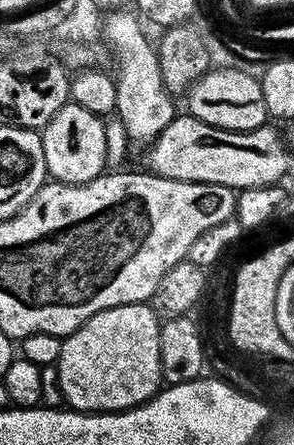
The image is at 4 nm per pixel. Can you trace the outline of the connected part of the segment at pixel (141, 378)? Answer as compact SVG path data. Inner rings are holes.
M150 305L122 306L93 316L77 332L62 339L57 371L59 390L67 401L64 403L80 414L124 414L151 401L164 385L160 327L161 319Z

